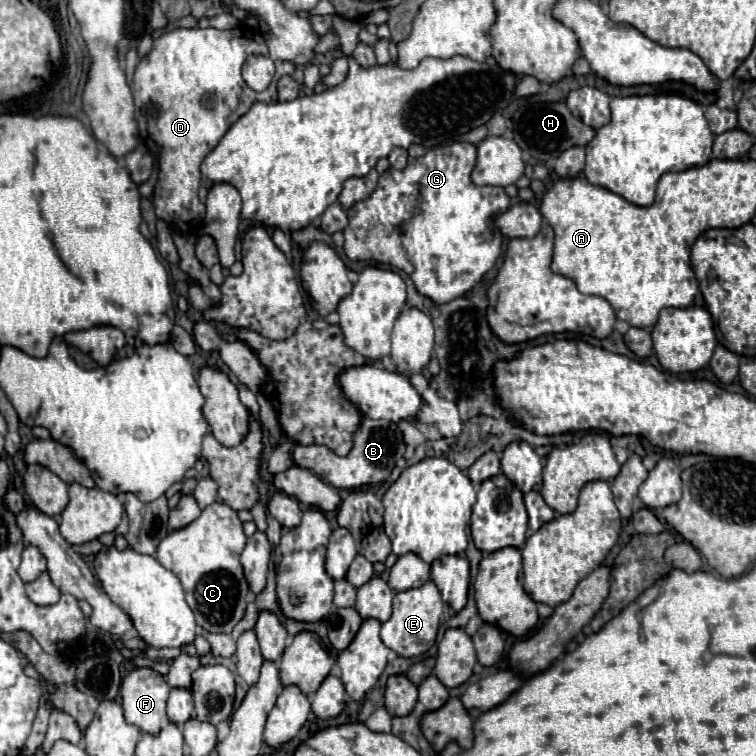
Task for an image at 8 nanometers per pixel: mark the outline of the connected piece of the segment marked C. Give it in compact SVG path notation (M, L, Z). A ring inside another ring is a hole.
M212 503L190 525L168 533L156 547L156 559L174 571L184 587L186 603L196 615L196 625L208 633L230 633L244 617L248 581L242 573L240 553L246 545L242 521L224 503Z

